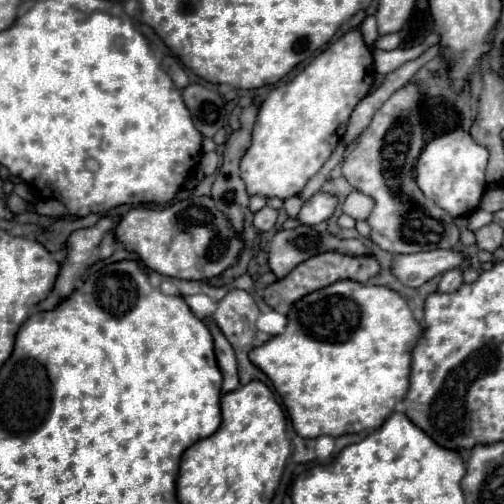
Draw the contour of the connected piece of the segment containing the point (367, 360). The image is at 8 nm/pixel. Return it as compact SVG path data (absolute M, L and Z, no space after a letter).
M336 281L320 291L314 291L306 297L302 297L300 301L296 301L288 313L288 325L286 325L286 331L272 337L268 343L252 349L250 353L250 361L260 367L268 379L274 383L278 395L282 397L288 413L290 413L290 419L292 419L292 425L296 429L296 433L300 437L308 437L308 439L316 439L320 435L330 435L330 437L340 437L344 433L360 433L364 429L378 429L386 417L394 411L394 405L398 401L402 401L408 393L408 381L410 381L410 359L412 359L412 349L414 345L418 343L420 335L422 335L424 327L414 319L406 299L402 295L398 295L396 291L388 289L388 287L376 287L376 285L362 285L358 281Z

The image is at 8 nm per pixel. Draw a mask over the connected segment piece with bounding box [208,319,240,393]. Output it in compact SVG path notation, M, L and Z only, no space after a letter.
M208 319L210 323L210 331L212 331L212 337L214 337L214 351L216 351L216 361L218 361L218 367L222 371L222 377L224 377L224 383L222 383L222 391L228 393L232 389L236 389L240 385L238 381L238 373L236 373L236 355L234 355L234 349L232 345L226 341L226 337L220 333L220 329L216 327L216 323L212 319Z

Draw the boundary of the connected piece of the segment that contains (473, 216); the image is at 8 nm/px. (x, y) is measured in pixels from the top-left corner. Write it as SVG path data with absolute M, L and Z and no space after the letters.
M476 209L476 211L474 211L474 213L470 213L466 219L468 219L466 229L470 229L470 231L478 231L480 227L484 227L486 223L490 223L490 221L492 221L492 215L490 215L490 213L486 213L486 211L482 211L482 209Z

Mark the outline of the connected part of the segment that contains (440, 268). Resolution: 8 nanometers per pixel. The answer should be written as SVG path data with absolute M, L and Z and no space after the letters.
M450 249L422 251L422 253L412 253L412 255L394 255L390 271L404 285L420 287L434 275L460 267L460 263L466 257L468 257L466 253L456 253Z

